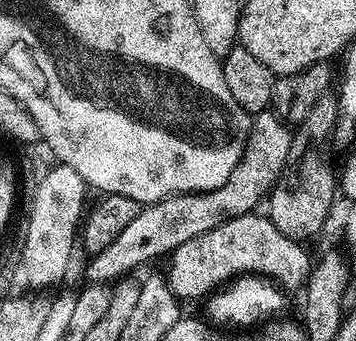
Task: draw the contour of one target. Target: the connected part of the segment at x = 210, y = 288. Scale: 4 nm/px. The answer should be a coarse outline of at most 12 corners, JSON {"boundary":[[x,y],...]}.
{"boundary":[[252,211],[177,246],[179,299],[244,275],[306,286],[313,257]]}

